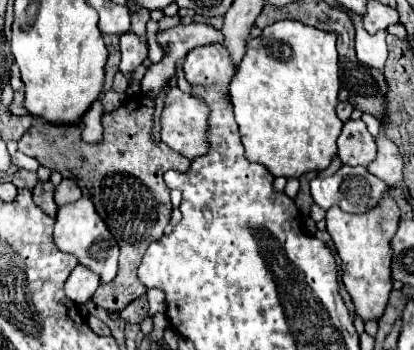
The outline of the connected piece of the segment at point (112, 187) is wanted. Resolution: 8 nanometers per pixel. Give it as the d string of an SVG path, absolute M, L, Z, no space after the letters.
M150 96L128 98L120 108L106 112L102 116L104 138L100 144L88 144L82 140L82 130L78 124L34 124L18 142L18 150L26 156L36 158L42 166L58 170L62 174L62 160L66 170L74 176L76 184L82 188L84 196L96 206L114 238L120 246L120 266L112 282L100 284L92 300L96 306L108 312L120 312L136 298L144 296L148 288L138 282L138 266L146 248L162 238L166 224L170 222L172 204L170 190L164 184L166 170L188 170L190 160L182 158L178 152L166 148L164 142L152 140L154 126L154 100Z

